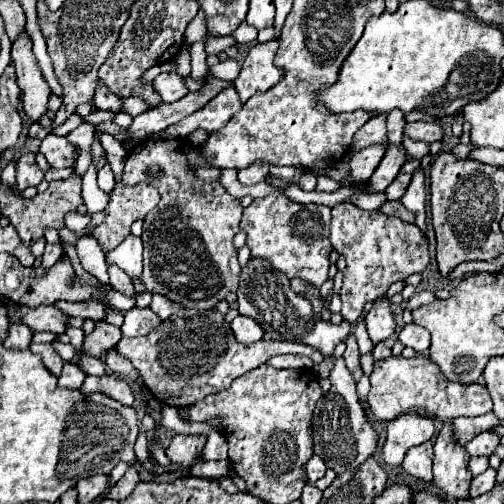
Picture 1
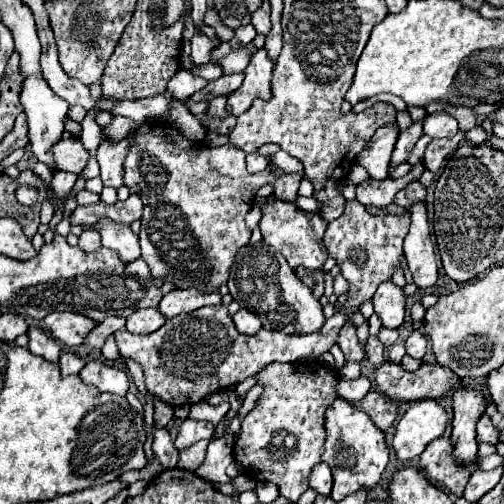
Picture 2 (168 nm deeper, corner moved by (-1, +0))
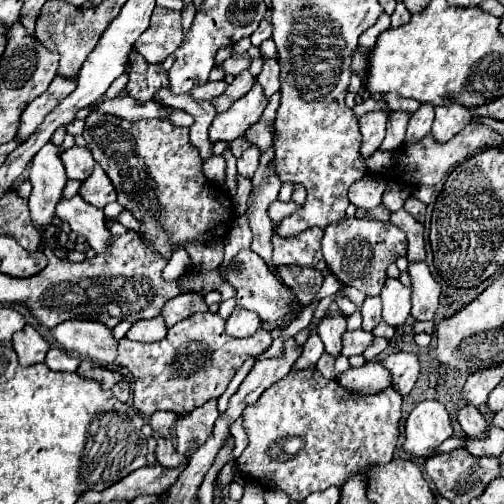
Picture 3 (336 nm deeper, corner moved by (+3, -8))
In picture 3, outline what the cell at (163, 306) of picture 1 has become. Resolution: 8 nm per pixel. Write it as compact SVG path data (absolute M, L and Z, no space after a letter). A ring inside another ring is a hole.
M187 292L187 294L181 294L173 300L169 300L169 304L165 304L161 316L165 318L167 328L171 328L177 322L185 320L187 316L191 316L195 312L205 312L205 310L207 310L207 304L205 304L203 296L195 294L195 292Z

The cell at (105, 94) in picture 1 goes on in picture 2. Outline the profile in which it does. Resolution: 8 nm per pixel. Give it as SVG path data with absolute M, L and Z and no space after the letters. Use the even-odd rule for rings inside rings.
M163 92L161 96L151 96L145 100L121 100L121 102L115 102L117 108L111 108L111 114L127 116L127 118L135 120L137 124L143 124L149 120L165 118L171 100L173 98L169 96L169 92Z

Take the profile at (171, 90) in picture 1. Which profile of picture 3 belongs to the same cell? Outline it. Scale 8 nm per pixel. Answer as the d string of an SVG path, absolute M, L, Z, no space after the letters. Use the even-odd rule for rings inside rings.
M221 80L221 82L207 82L195 90L191 90L191 96L197 98L197 100L213 100L217 96L221 96L227 88L227 82Z

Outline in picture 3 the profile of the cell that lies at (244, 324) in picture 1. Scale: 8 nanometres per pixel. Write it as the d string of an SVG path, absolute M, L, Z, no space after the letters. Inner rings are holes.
M235 306L233 314L227 318L227 324L225 324L225 330L229 336L233 338L247 338L247 336L253 336L257 330L261 328L261 320L255 312L249 312L241 306Z

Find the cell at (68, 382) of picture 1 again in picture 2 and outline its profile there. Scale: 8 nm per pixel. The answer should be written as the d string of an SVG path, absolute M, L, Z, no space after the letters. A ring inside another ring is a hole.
M63 352L59 366L61 366L61 376L71 376L71 374L79 374L81 368L85 366L85 362L71 352Z

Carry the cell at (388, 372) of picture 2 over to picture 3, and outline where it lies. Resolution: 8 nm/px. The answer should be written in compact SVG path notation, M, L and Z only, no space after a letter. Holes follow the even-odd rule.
M345 330L343 338L341 338L341 344L343 344L343 350L341 354L343 356L355 356L355 354L363 354L365 348L371 344L373 340L373 334L371 332L365 332L365 330Z

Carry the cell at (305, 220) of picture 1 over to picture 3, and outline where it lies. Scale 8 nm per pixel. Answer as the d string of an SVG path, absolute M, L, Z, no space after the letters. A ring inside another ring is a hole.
M309 228L293 238L273 236L273 262L281 264L301 264L307 268L325 270L325 260L321 254L321 228Z

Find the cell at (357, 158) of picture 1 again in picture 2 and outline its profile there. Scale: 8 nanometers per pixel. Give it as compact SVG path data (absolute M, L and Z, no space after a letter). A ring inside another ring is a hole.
M381 126L357 156L357 164L361 164L371 178L385 180L395 140L397 140L397 128Z

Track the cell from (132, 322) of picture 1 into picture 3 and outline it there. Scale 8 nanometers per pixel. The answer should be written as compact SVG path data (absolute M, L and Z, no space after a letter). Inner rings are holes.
M163 316L151 318L151 320L139 320L131 326L127 338L135 342L159 342L167 336L167 328L163 322Z

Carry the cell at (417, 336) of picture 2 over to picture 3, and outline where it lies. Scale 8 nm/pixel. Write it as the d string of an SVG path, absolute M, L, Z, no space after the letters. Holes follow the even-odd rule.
M395 352L385 356L383 366L391 372L391 386L401 394L409 394L417 376L419 376L419 360L415 354L407 352Z

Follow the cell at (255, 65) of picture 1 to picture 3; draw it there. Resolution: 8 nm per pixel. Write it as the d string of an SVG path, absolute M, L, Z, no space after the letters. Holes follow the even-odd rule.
M255 84L241 100L233 102L233 106L227 112L215 116L209 128L209 140L233 142L235 138L241 138L253 124L259 122L265 106L267 98L263 96L261 86Z

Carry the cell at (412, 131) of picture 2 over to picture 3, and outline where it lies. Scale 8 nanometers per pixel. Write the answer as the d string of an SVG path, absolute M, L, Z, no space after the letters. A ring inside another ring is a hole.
M425 102L419 106L419 110L411 116L409 120L409 126L407 126L407 136L405 140L407 142L417 142L421 140L421 136L425 136L429 130L431 130L431 124L433 124L433 104Z

